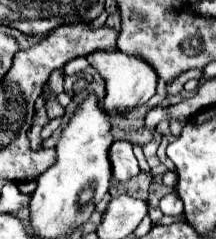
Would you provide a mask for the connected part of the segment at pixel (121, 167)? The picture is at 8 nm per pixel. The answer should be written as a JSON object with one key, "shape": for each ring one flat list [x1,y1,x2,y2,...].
{"shape":[[116,141,110,149,110,161,112,161,112,179,114,181,126,181,130,177,136,177,140,173,138,161,132,151,132,141]]}

